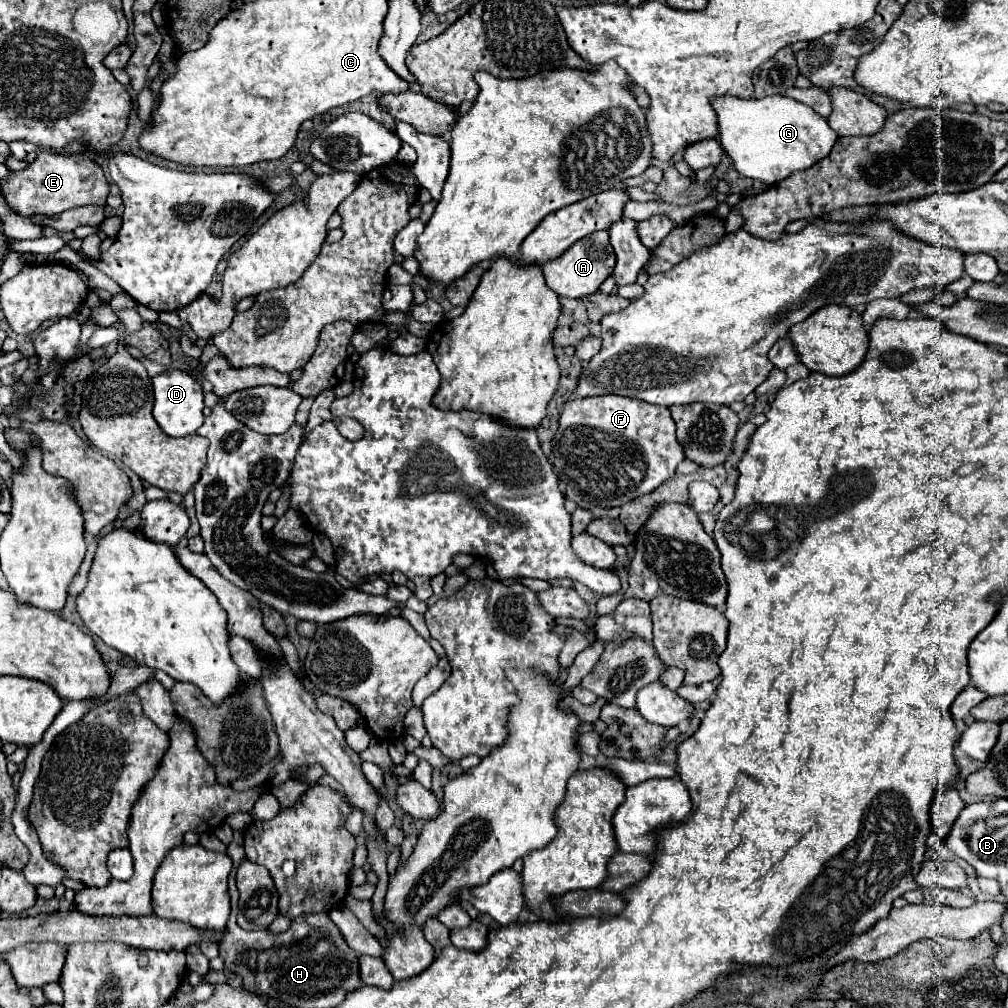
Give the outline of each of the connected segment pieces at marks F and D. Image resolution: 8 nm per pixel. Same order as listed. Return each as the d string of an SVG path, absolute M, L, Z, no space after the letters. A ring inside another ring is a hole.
M620 395L570 399L560 413L560 425L554 433L552 445L554 471L560 477L560 483L564 483L566 497L590 511L618 507L640 495L652 493L656 487L660 487L674 475L678 463L684 459L684 449L676 441L676 425L670 415L670 409Z
M180 369L164 371L152 377L152 385L154 385L154 419L158 421L162 431L168 433L170 437L186 437L186 435L196 433L198 427L204 423L202 385L192 375Z

